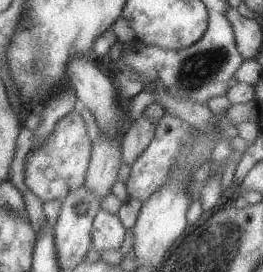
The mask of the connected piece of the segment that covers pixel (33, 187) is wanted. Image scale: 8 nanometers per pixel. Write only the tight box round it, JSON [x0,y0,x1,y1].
[24,110,91,203]

